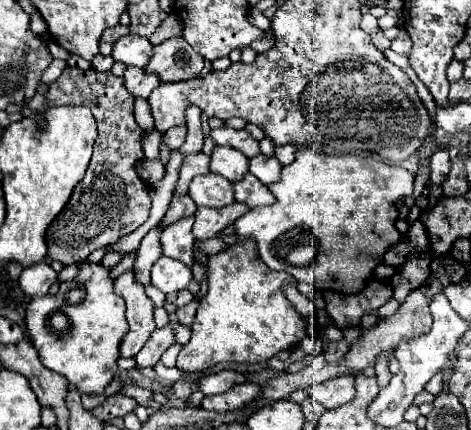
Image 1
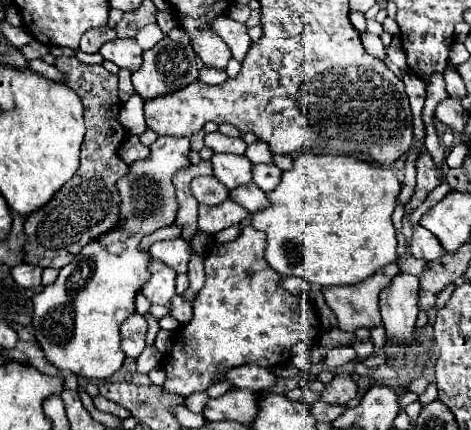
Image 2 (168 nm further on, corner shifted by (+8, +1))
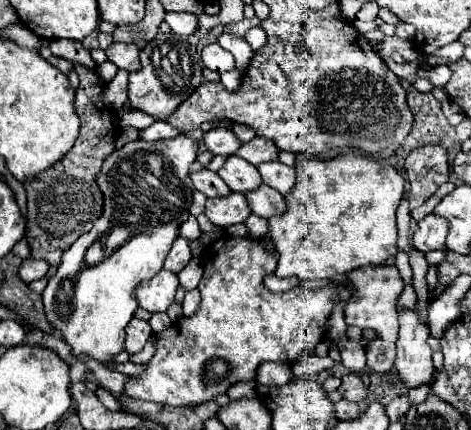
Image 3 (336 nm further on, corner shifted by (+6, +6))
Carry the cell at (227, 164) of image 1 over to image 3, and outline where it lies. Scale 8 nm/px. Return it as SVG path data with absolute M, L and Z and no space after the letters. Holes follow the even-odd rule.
M234 154L228 156L226 164L218 170L218 174L230 186L232 192L250 192L262 184L258 170L250 162Z

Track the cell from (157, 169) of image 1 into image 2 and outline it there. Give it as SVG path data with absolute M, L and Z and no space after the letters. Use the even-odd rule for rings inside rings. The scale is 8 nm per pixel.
M130 135L122 145L120 145L120 157L128 163L128 165L132 165L132 163L136 163L136 161L144 161L146 157L150 157L150 149L148 147L144 147L140 141L138 141L138 137L134 137L134 135Z

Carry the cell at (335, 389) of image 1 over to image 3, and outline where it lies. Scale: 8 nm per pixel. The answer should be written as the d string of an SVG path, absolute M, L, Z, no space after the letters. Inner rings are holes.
M358 374L344 376L342 386L338 388L338 392L342 394L344 400L350 400L350 402L362 402L368 396L368 388L362 384Z

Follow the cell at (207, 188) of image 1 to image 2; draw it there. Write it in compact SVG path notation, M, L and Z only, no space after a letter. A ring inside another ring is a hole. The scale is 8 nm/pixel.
M194 177L190 191L202 205L220 205L228 197L228 189L216 177Z

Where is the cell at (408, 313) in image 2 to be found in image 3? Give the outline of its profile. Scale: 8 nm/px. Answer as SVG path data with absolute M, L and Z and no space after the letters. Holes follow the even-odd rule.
M414 310L398 312L400 332L396 340L396 372L406 388L430 384L436 368L432 364L432 350L428 346L428 326L418 322Z

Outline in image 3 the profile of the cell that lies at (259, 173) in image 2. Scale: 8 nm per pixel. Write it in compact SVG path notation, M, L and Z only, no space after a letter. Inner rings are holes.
M278 160L258 164L258 172L262 176L262 182L268 184L270 188L278 190L282 196L290 194L290 190L296 184L296 170L292 166L278 162Z

